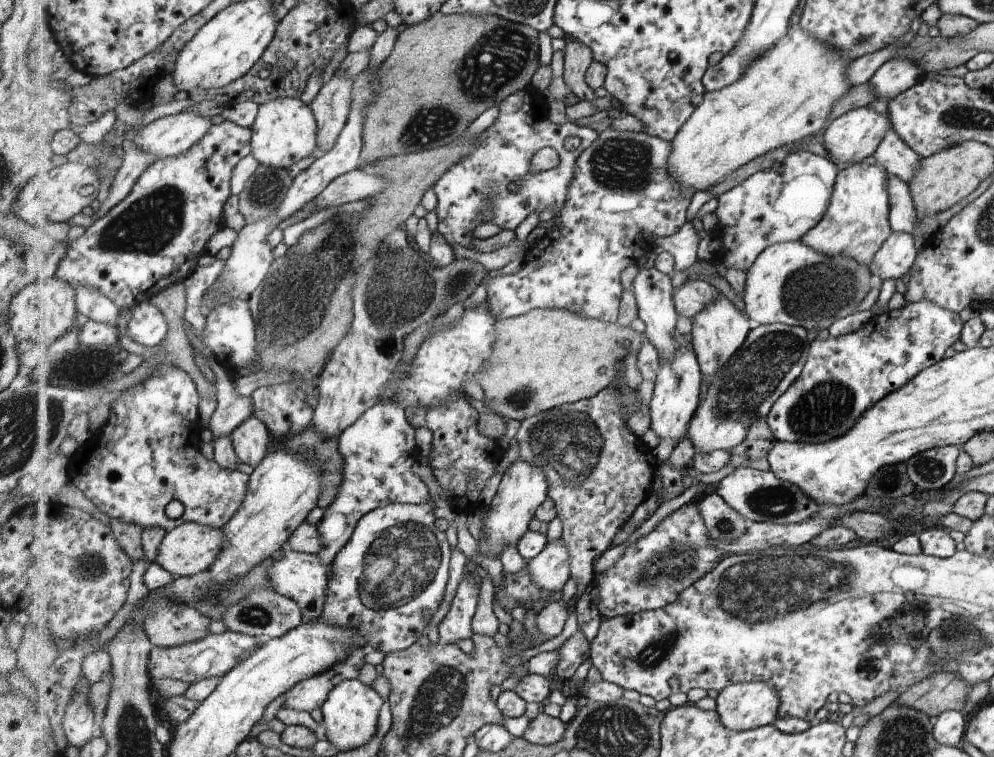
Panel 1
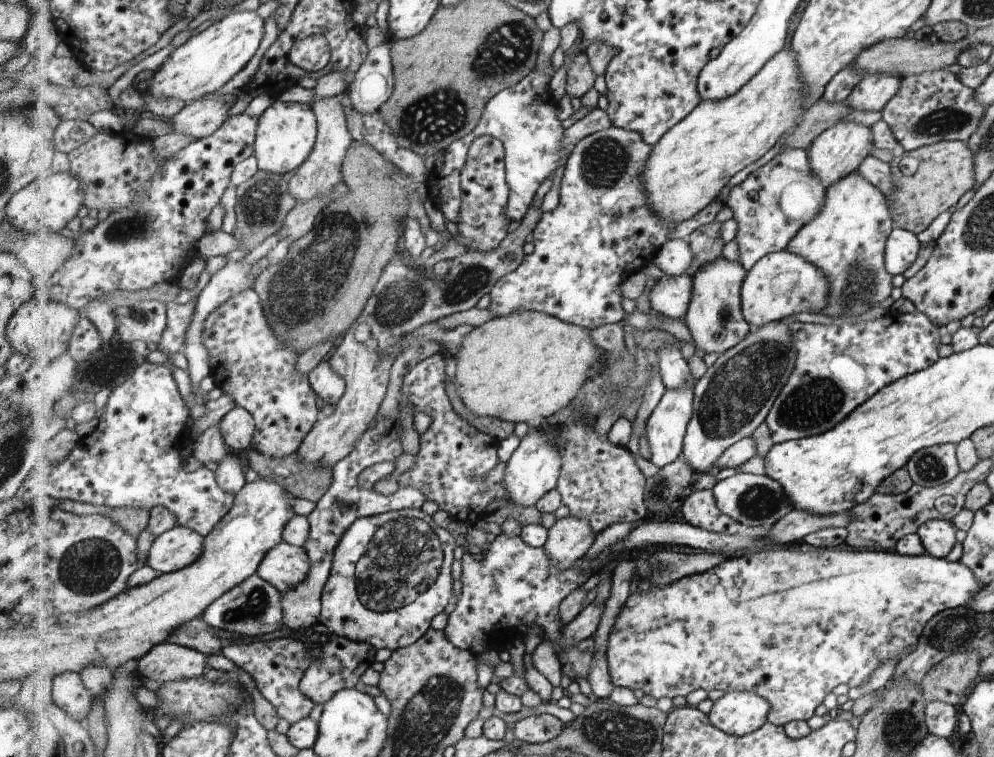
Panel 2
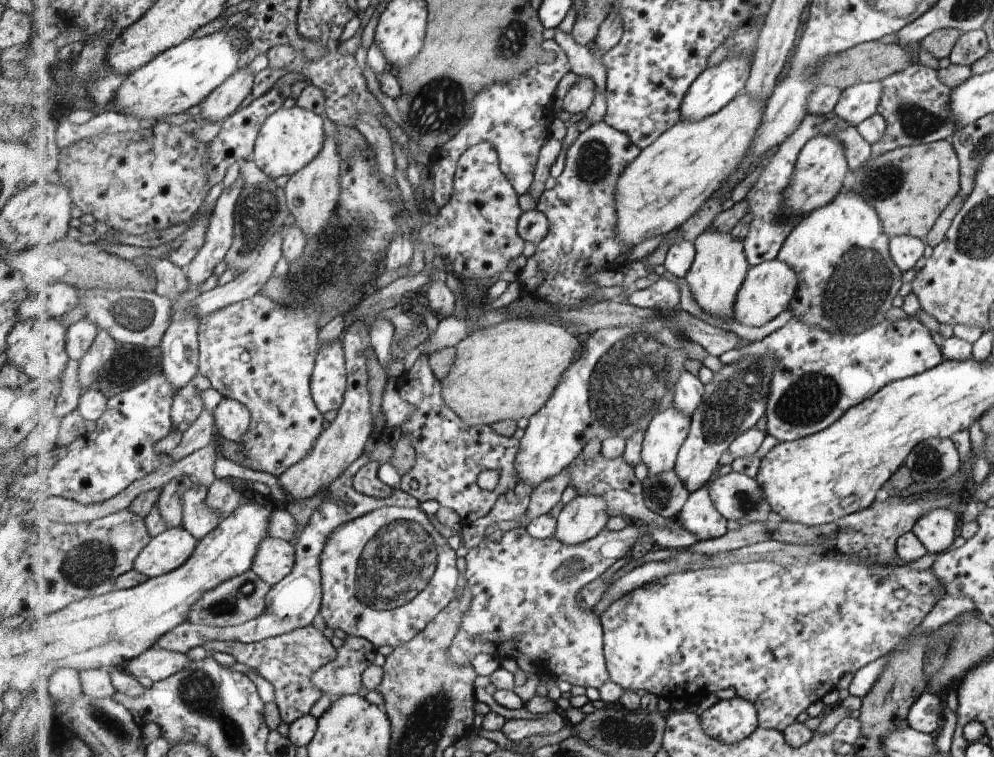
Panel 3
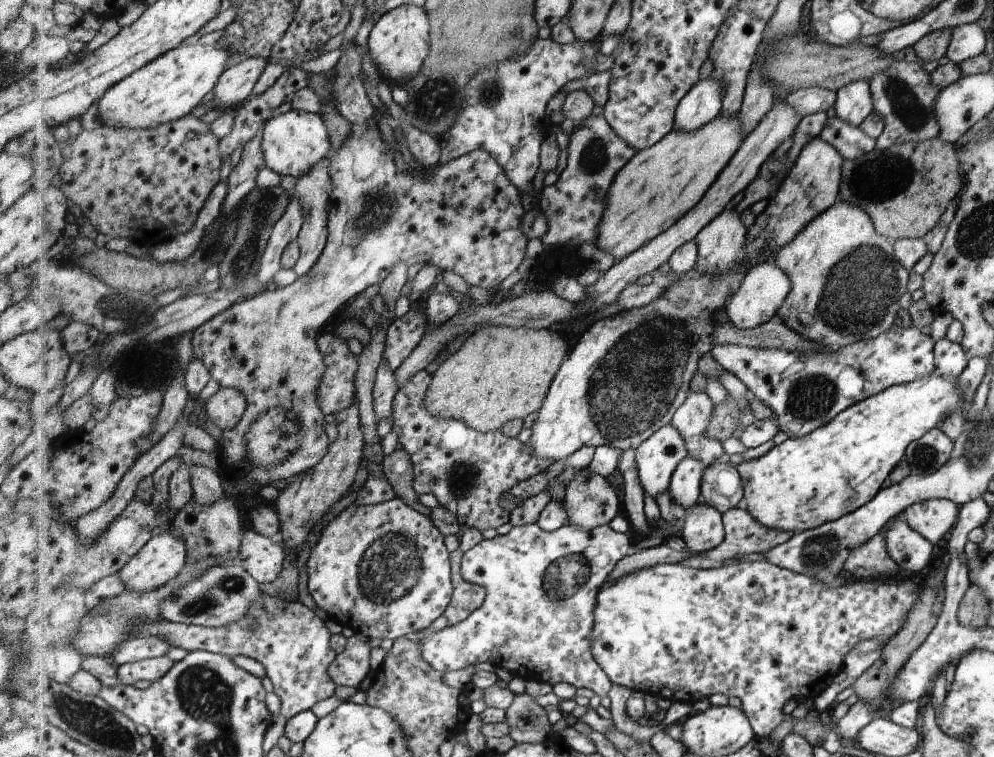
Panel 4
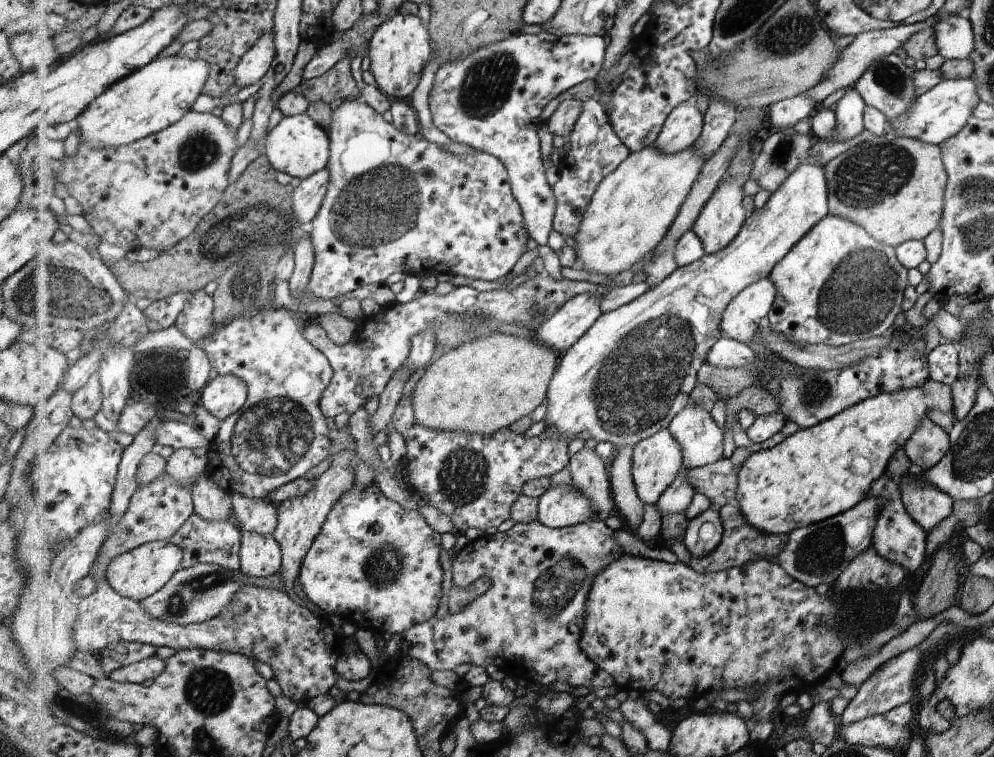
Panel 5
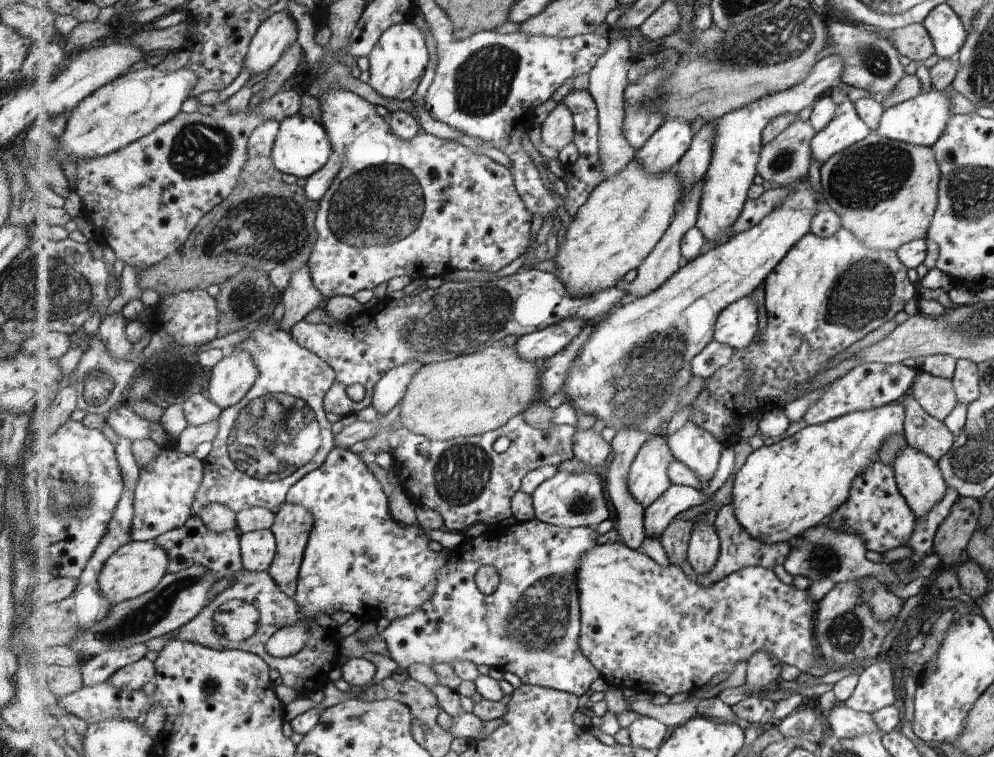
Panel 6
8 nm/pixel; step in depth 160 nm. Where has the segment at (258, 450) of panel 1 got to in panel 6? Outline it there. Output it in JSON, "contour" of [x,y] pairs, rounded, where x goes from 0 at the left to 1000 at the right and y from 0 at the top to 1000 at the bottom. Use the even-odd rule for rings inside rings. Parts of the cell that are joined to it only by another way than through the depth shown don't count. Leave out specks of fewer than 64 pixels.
{"contour":[[[248,465],[226,470],[213,487],[209,524],[223,543],[236,538],[255,513],[261,491]]]}

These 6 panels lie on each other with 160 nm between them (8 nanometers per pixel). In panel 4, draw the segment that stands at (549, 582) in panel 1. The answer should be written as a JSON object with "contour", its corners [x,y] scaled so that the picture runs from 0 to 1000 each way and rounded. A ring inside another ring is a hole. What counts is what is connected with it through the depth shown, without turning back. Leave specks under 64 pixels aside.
{"contour":[[[589,620],[570,639],[566,667],[575,694],[595,700],[613,692],[628,674],[611,630]]]}

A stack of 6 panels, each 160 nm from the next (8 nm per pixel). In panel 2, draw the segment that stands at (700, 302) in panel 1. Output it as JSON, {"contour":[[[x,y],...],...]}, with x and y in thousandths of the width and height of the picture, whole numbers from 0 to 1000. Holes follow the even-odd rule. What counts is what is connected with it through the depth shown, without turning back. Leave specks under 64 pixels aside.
{"contour":[[[667,363],[652,386],[655,408],[674,421],[690,420],[697,388],[693,363]]]}

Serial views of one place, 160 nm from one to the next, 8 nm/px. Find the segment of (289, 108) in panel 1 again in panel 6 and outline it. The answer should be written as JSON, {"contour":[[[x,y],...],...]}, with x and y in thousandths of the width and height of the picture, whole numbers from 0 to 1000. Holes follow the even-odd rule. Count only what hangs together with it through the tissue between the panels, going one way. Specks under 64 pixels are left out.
{"contour":[[[298,152],[282,164],[282,174],[274,199],[276,221],[299,235],[311,236],[331,215],[335,205],[333,182],[326,165],[315,156]]]}

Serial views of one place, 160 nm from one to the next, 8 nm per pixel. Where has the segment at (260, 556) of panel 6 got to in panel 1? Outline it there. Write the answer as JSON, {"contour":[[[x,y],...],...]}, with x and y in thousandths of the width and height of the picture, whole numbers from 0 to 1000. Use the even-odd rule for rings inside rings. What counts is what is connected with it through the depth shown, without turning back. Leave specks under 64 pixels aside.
{"contour":[[[285,725],[278,732],[279,740],[272,748],[272,769],[275,777],[286,789],[296,793],[306,807],[307,819],[314,822],[321,818],[326,807],[330,787],[330,771],[333,765],[333,750],[313,731]]]}

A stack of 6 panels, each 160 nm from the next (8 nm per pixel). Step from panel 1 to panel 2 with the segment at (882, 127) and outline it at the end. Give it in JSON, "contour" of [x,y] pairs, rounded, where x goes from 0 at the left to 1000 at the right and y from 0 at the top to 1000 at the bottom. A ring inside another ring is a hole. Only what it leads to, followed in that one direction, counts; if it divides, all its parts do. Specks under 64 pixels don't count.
{"contour":[[[845,160],[840,166],[827,174],[814,194],[814,214],[821,234],[831,246],[832,251],[851,232],[862,227],[865,217],[878,198],[879,185],[877,172],[872,166],[858,161]]]}

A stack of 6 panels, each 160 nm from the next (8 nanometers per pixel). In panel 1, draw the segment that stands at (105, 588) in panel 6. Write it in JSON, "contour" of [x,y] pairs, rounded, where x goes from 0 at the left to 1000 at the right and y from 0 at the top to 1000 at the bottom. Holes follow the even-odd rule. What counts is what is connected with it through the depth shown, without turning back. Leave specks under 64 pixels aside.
{"contour":[[[190,688],[169,701],[159,721],[156,742],[164,746],[166,753],[177,762],[187,762],[207,754],[218,740],[219,732],[225,725],[225,705],[223,699],[217,699],[196,688]]]}

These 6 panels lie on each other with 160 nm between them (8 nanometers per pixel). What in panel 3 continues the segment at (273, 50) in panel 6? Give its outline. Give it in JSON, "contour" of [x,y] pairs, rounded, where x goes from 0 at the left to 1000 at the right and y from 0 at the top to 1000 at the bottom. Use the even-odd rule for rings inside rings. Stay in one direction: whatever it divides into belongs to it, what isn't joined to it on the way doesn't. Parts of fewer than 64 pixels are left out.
{"contour":[[[242,91],[231,100],[218,119],[214,120],[202,137],[200,156],[206,156],[210,162],[223,162],[254,124],[258,100],[251,91]]]}

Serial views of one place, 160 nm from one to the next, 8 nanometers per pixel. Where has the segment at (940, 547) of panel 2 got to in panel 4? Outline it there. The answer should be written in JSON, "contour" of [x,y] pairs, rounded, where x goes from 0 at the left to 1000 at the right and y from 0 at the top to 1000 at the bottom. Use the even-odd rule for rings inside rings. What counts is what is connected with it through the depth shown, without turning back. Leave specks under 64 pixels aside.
{"contour":[[[933,659],[909,671],[905,683],[914,697],[941,719],[960,694],[963,668],[950,659]]]}

